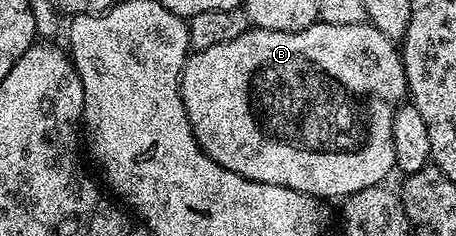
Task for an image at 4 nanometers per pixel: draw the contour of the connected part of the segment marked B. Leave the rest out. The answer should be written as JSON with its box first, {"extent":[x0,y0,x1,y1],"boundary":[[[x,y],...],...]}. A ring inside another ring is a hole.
{"extent":[178,21,408,200],"boundary":[[[317,21],[300,32],[272,32],[257,28],[245,30],[240,36],[236,36],[236,40],[227,40],[225,44],[215,44],[213,48],[193,51],[186,59],[182,77],[178,79],[178,91],[182,94],[182,103],[192,124],[192,132],[204,153],[226,170],[236,172],[253,182],[287,186],[301,194],[310,194],[323,200],[345,200],[364,188],[383,185],[387,181],[385,178],[390,173],[395,173],[392,124],[394,114],[408,94],[406,73],[402,67],[399,47],[367,21],[360,24],[328,24]]]}

